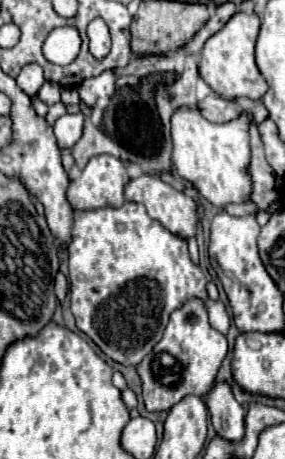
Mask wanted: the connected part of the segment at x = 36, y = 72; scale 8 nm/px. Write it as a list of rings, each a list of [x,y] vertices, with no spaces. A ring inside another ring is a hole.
[[[38,63],[24,65],[24,67],[22,67],[22,71],[20,71],[20,75],[16,77],[16,83],[18,83],[18,87],[20,87],[26,95],[34,97],[34,95],[40,91],[42,83],[44,83],[42,67],[40,67]]]

